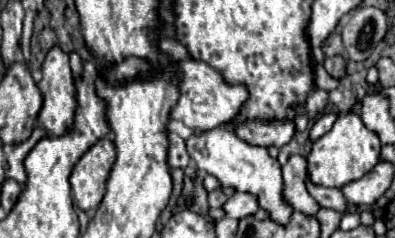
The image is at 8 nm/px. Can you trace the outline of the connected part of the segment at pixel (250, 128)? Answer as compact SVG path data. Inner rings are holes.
M252 120L252 122L238 124L236 132L248 144L264 146L264 148L270 148L270 146L282 148L294 136L294 124L292 122L270 122L270 124L266 124L260 120Z

